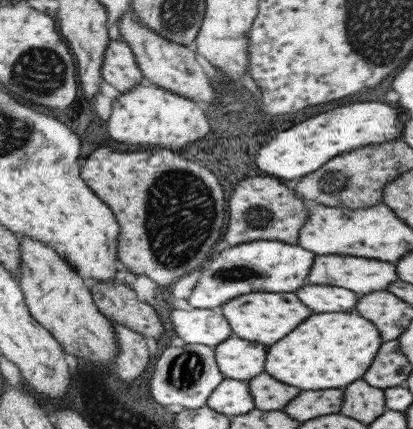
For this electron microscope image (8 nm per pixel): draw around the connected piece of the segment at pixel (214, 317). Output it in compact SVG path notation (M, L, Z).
M221 307L211 309L171 309L170 322L176 336L185 344L216 347L230 336Z

